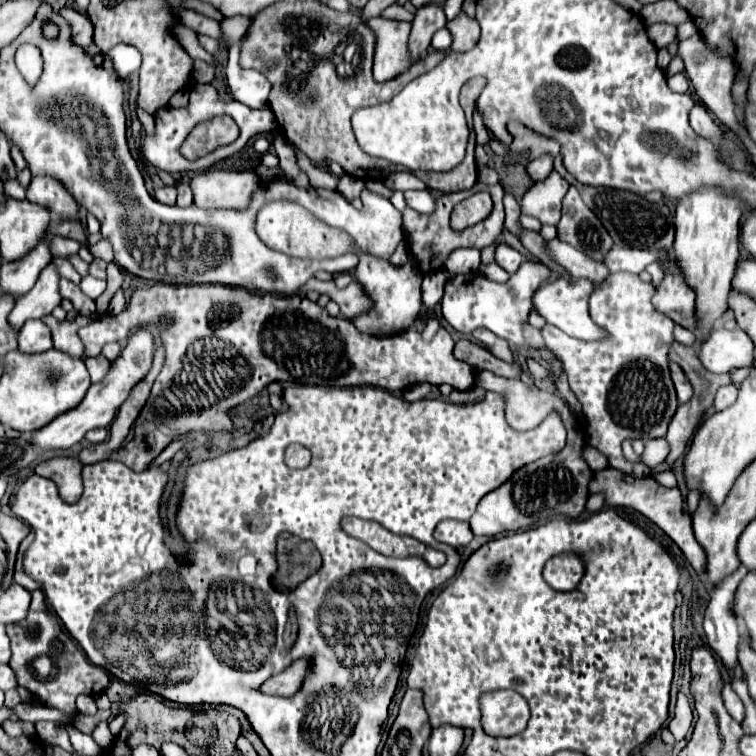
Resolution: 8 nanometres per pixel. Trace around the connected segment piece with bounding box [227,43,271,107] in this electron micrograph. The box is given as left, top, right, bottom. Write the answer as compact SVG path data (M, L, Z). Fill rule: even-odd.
M239 43L231 47L229 63L227 63L227 85L233 93L233 99L247 103L249 107L267 107L267 95L271 83L265 75L255 75L255 71L247 71L239 67Z

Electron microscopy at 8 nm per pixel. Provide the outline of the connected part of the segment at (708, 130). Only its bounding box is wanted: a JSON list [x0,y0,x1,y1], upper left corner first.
[689,103,721,139]

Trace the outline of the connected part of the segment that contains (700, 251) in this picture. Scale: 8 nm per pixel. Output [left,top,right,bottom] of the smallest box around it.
[675,187,741,341]

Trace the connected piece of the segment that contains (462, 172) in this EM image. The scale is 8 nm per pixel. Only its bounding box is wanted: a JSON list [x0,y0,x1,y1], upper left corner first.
[421,135,477,193]

